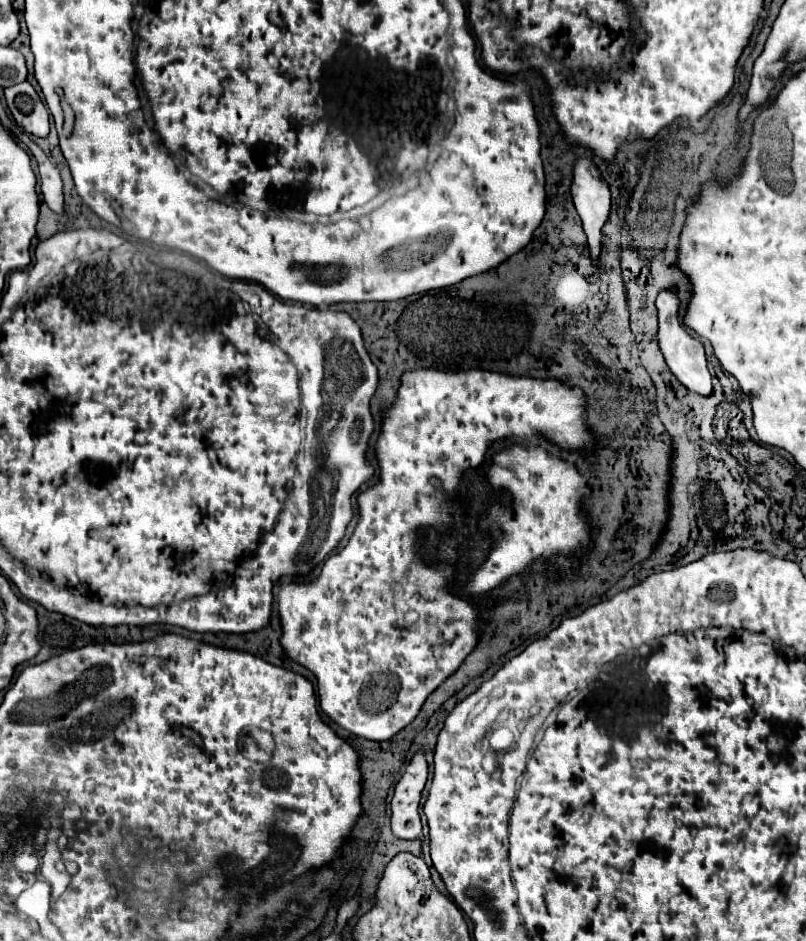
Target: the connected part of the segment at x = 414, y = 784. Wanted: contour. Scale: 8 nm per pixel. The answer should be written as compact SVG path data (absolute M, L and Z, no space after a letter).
M416 753L406 767L406 773L396 785L392 797L392 833L398 839L418 839L422 835L422 823L418 815L418 803L428 779L428 763L424 753Z

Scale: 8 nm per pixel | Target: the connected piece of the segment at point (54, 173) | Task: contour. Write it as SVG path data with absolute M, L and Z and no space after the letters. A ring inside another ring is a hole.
M20 131L20 141L22 141L24 145L28 145L28 149L32 151L32 155L34 155L36 161L38 161L40 183L42 183L42 195L44 195L46 205L48 205L54 213L62 215L62 213L64 213L64 193L62 193L62 179L60 179L58 169L48 161L48 157L44 155L44 151L42 151L36 143L30 141L30 137L28 137L24 131Z

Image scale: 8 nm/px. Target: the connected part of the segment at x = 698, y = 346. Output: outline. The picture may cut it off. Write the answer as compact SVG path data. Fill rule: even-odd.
M674 289L662 291L656 299L656 307L658 307L658 347L664 355L664 361L670 369L670 373L692 393L696 395L710 395L712 393L712 377L708 373L706 367L706 355L704 355L704 345L700 343L700 339L692 337L680 323L678 319L678 297Z

